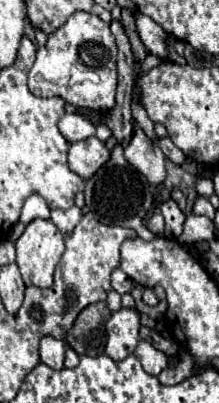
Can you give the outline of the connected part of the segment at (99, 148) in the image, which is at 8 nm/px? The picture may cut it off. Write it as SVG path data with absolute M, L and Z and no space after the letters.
M96 136L70 144L68 164L70 170L76 172L82 180L92 178L106 162L110 160L110 152Z

